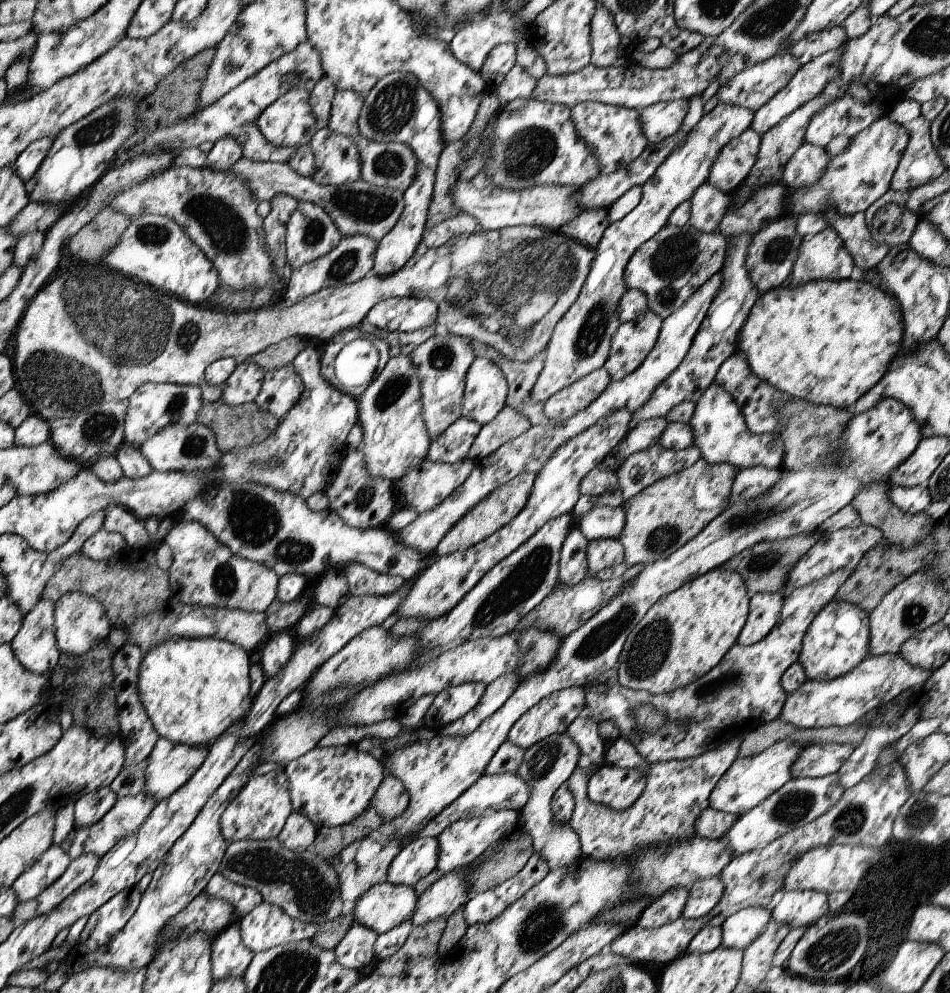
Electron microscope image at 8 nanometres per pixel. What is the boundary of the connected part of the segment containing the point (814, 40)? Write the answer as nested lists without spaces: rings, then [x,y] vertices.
[[[830,26],[830,28],[824,28],[822,32],[814,32],[814,34],[802,38],[789,49],[789,52],[800,62],[801,67],[818,56],[834,50],[846,39],[848,36],[844,26],[834,26],[834,28]]]

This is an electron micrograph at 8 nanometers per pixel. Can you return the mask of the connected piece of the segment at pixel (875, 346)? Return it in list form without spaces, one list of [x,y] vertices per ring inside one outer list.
[[[851,278],[817,280],[796,288],[786,283],[760,294],[740,330],[736,352],[746,358],[750,370],[760,380],[768,381],[782,393],[815,405],[846,409],[884,378],[888,366],[901,351],[902,338],[904,318],[900,302],[884,288]]]

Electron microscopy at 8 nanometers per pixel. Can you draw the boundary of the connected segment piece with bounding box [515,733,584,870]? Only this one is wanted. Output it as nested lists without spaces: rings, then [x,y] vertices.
[[[567,733],[553,734],[527,748],[524,751],[522,764],[515,772],[524,782],[528,782],[528,786],[532,790],[532,798],[526,802],[526,806],[521,810],[521,821],[525,832],[532,836],[534,852],[540,854],[548,862],[551,870],[570,866],[582,855],[578,834],[572,830],[572,826],[564,826],[566,822],[560,822],[560,824],[554,822],[554,814],[552,814],[550,806],[550,801],[556,790],[564,782],[567,782],[582,760],[584,757],[580,753],[580,748]]]

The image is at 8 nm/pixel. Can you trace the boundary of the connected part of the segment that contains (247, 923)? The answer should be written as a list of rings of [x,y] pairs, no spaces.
[[[264,900],[237,921],[244,946],[249,948],[254,954],[262,953],[264,950],[278,946],[278,944],[287,945],[288,943],[300,942],[306,939],[314,941],[316,930],[320,930],[319,926],[292,918],[291,915],[287,915],[279,906]]]

